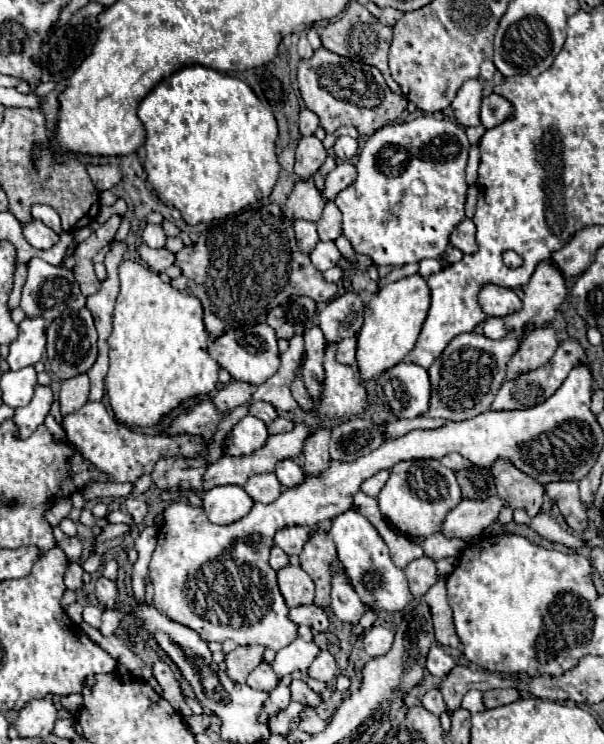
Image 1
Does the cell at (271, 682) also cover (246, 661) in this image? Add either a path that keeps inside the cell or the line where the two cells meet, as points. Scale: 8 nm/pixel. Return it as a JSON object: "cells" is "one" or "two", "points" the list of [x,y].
{"cells":"two","points":[[245,684],[248,675],[254,669],[256,669],[256,667],[258,667],[258,665],[260,665],[260,663],[262,663],[263,660]]}

